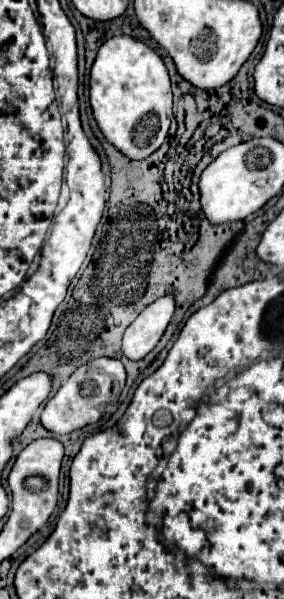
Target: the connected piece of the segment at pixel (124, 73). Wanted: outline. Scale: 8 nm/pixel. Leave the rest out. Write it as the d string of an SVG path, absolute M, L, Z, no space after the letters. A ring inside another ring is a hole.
M128 35L112 37L100 47L90 71L90 105L110 145L130 161L148 159L168 137L172 121L170 75L162 59L146 43Z

